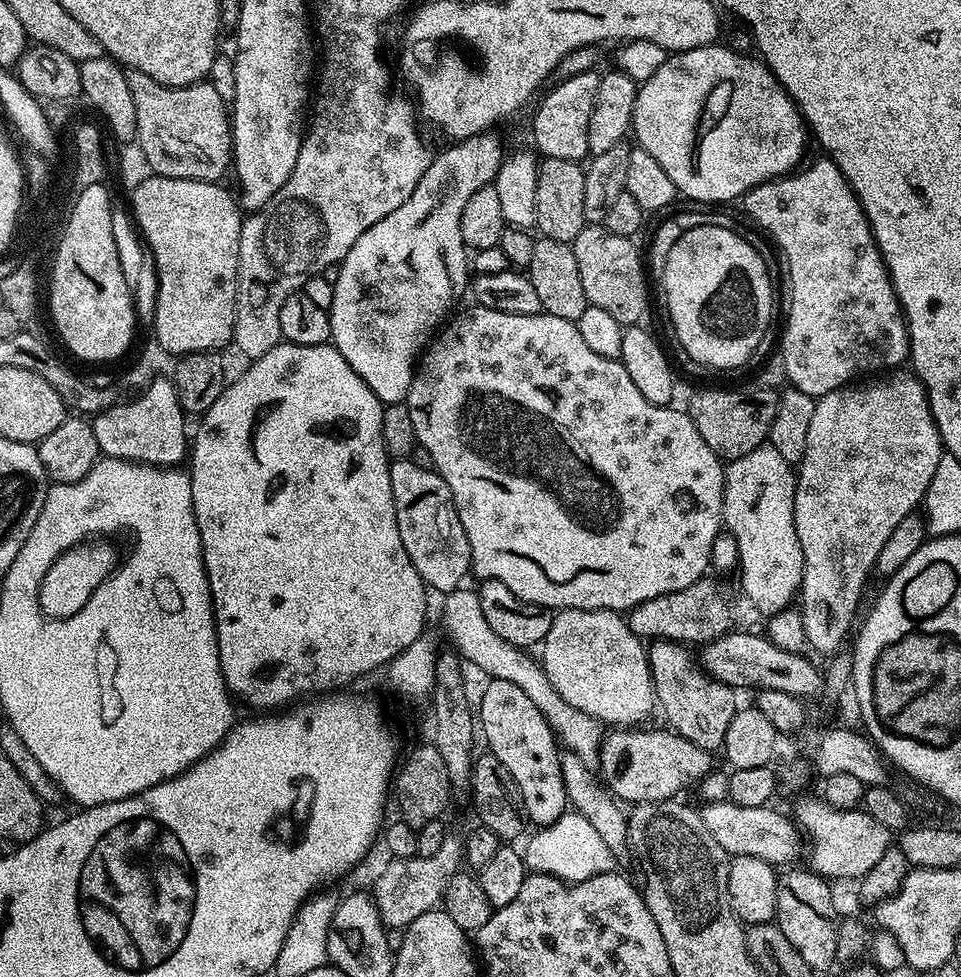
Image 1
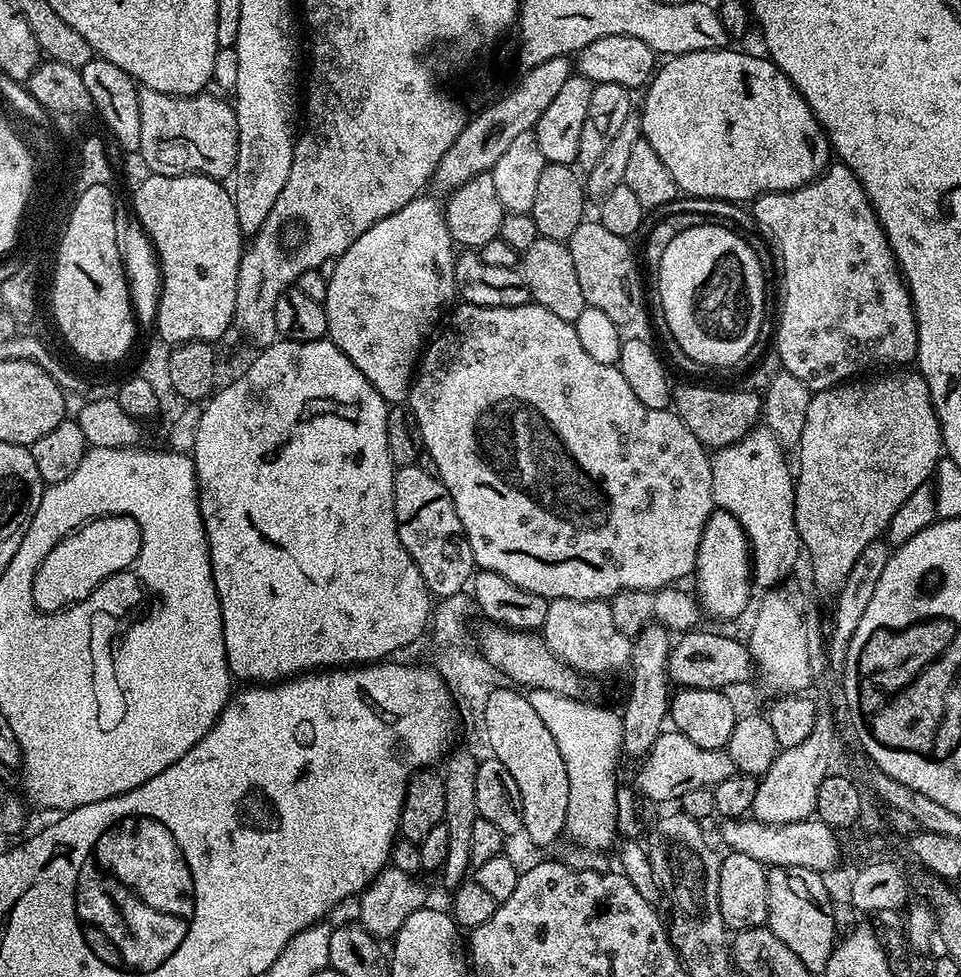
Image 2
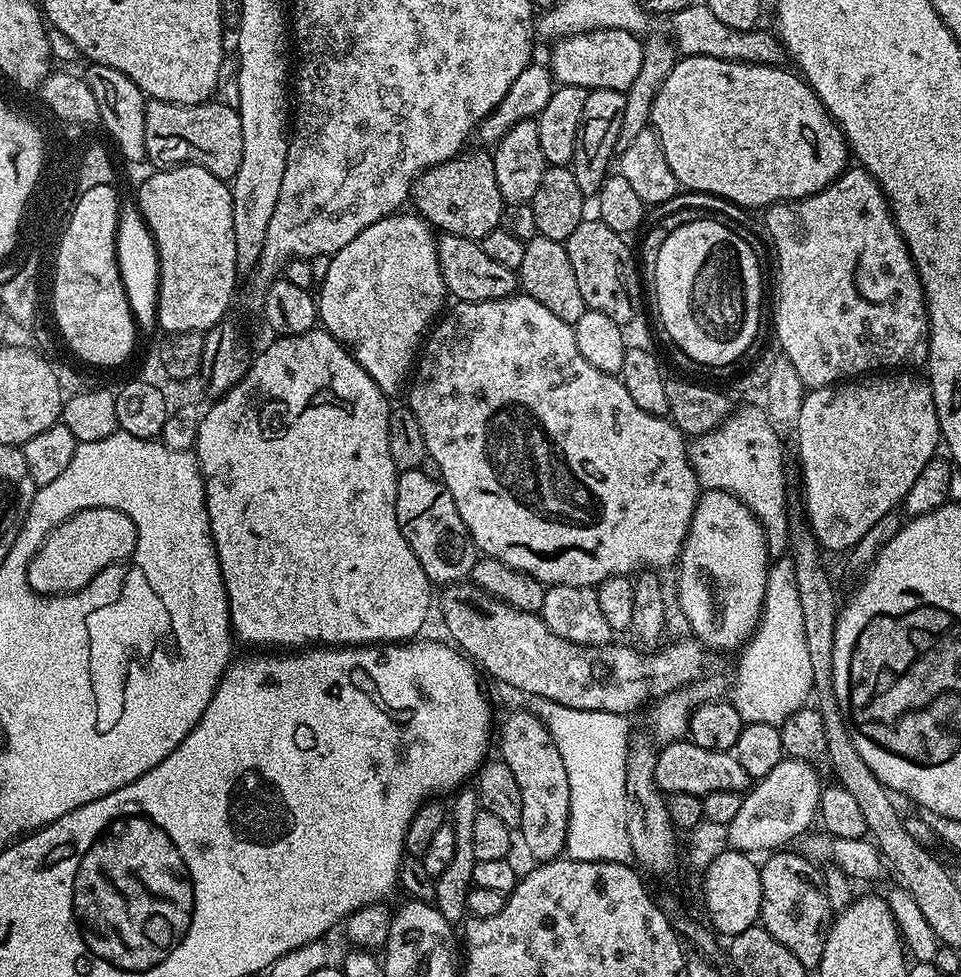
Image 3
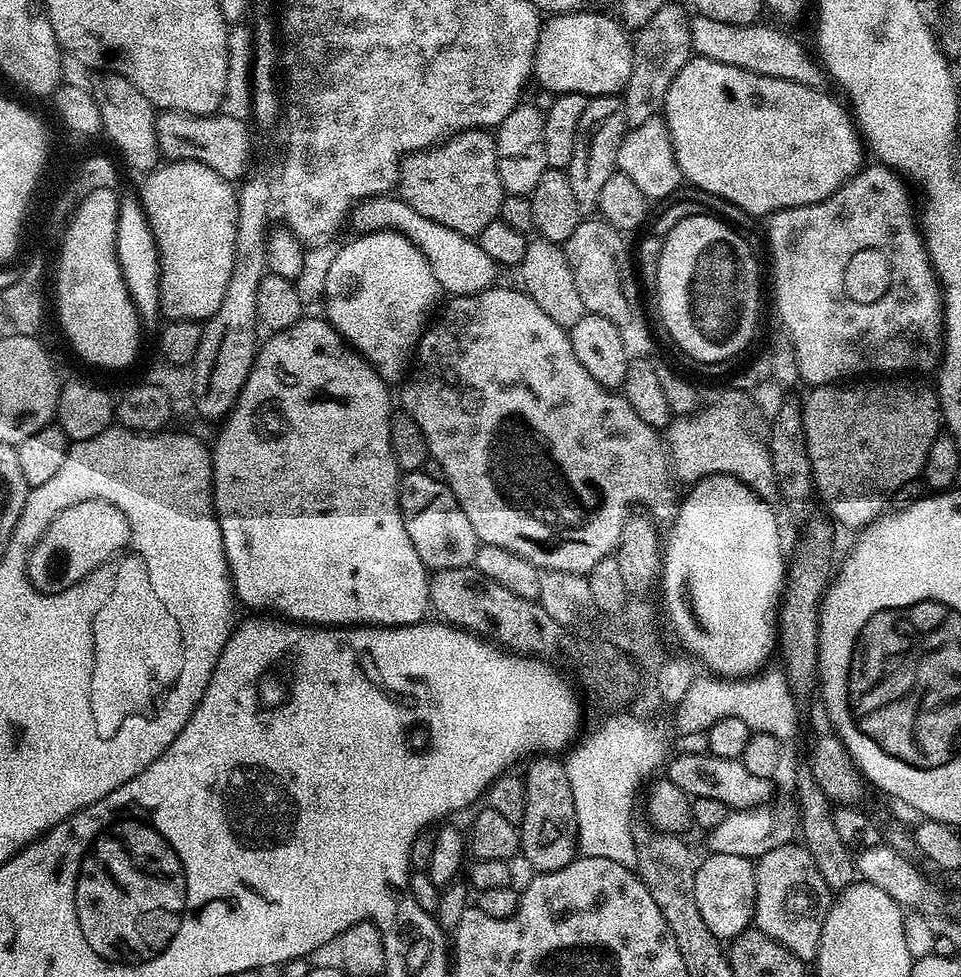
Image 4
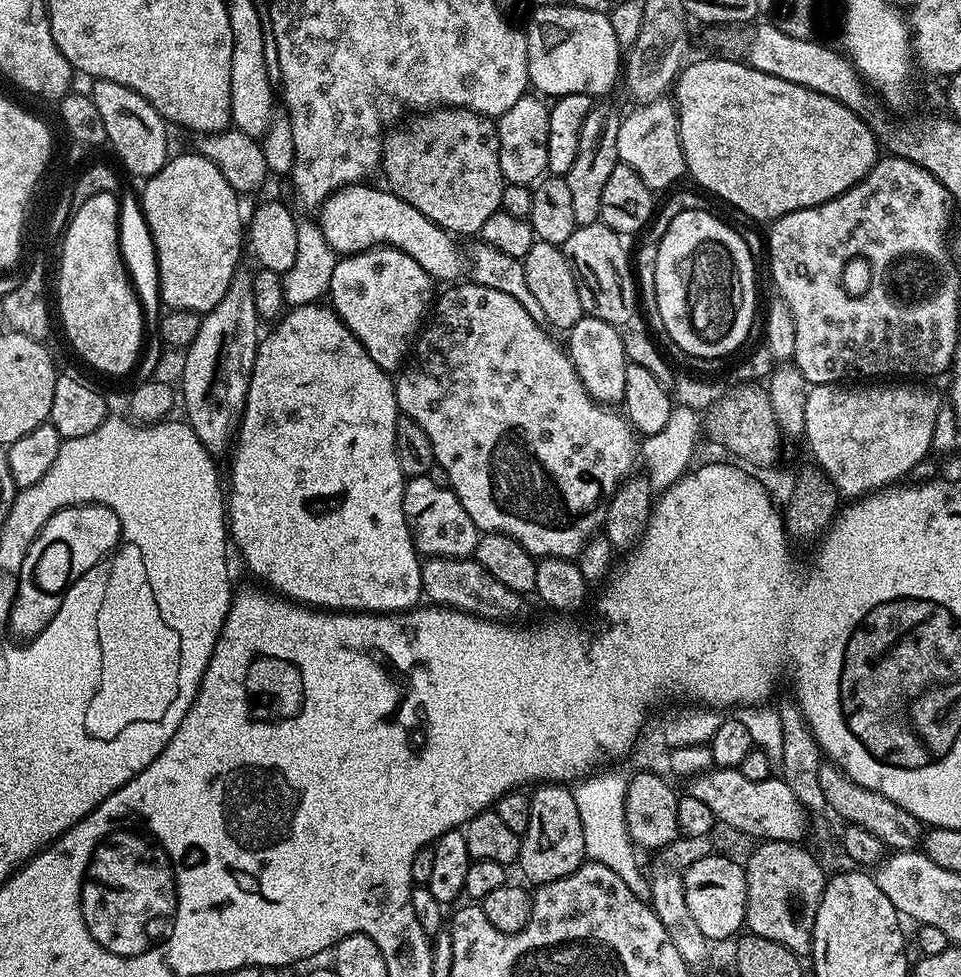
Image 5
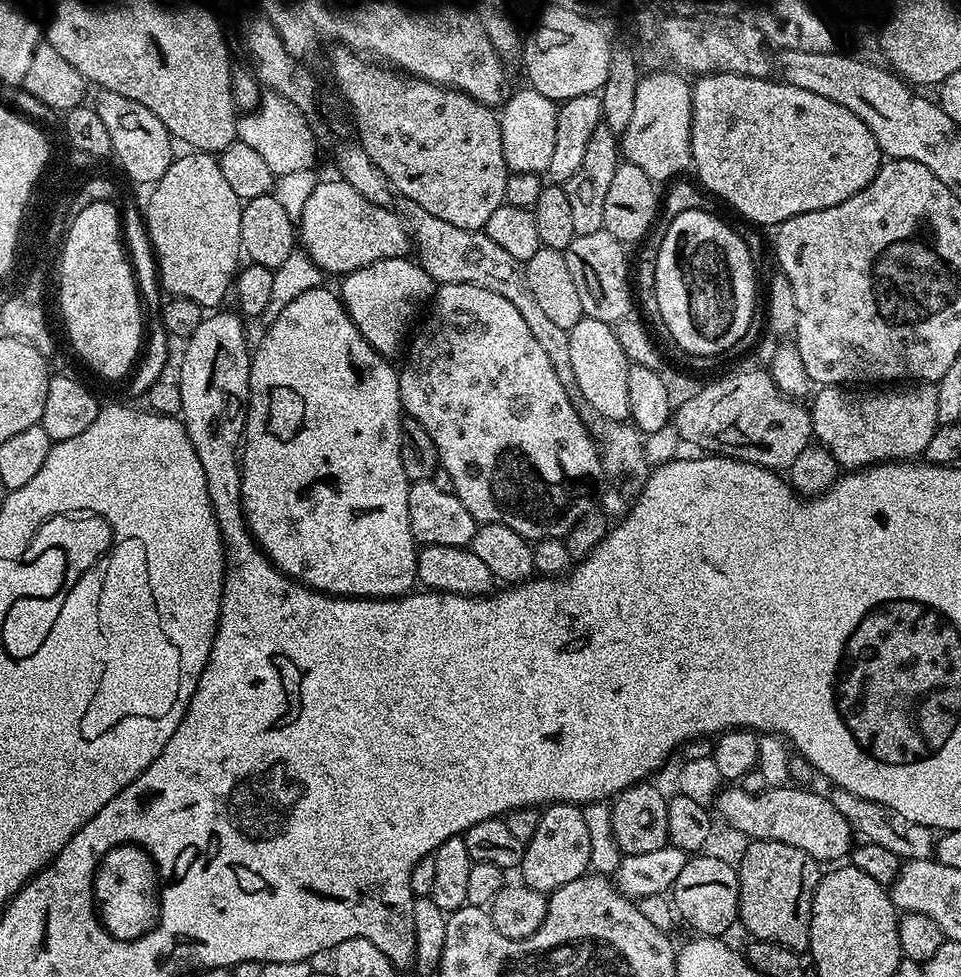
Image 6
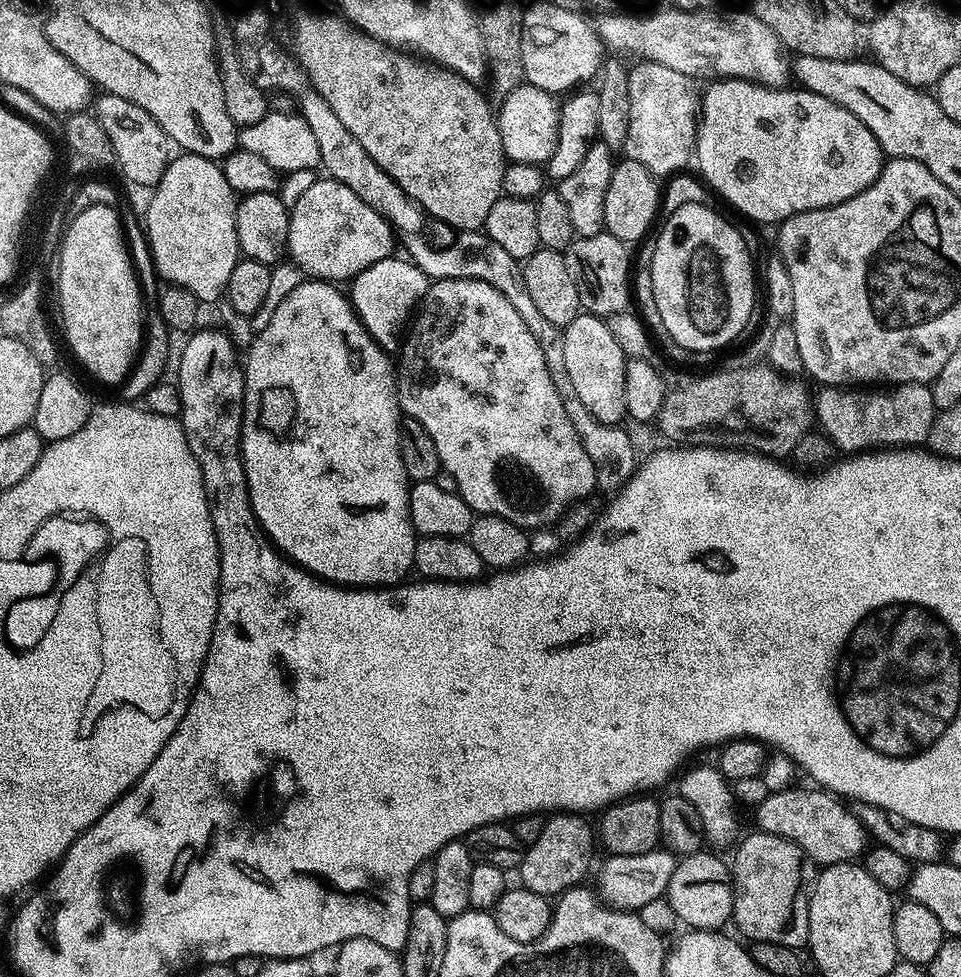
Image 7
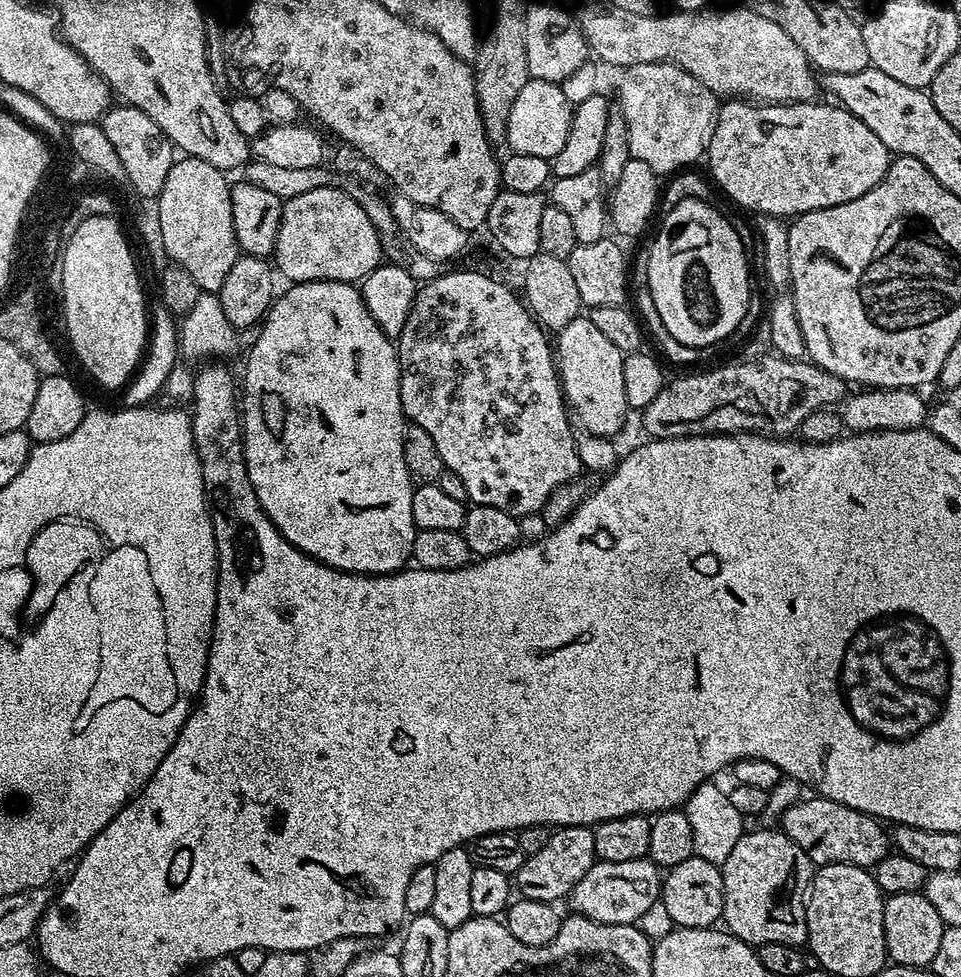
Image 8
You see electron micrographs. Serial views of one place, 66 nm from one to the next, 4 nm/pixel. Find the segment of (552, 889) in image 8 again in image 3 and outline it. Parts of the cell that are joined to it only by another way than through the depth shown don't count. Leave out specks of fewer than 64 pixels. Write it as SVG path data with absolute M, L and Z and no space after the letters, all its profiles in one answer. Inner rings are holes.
M531 710L512 712L504 720L504 725L498 728L498 744L500 740L499 759L504 761L510 770L514 770L514 778L518 781L518 790L522 790L522 822L518 829L518 836L524 839L528 852L533 861L547 862L557 859L567 846L567 826L570 818L570 785L567 781L566 769L562 756L554 744L554 738L548 732L545 721Z

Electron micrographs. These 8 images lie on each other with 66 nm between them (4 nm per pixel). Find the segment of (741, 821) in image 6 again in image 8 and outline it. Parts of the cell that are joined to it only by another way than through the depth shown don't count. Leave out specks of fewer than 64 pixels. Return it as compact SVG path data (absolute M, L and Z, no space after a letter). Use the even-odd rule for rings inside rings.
M819 794L809 795L794 806L790 806L782 821L782 831L816 866L853 864L859 868L872 870L878 862L882 862L890 854L890 832L881 821L842 802L825 800Z

